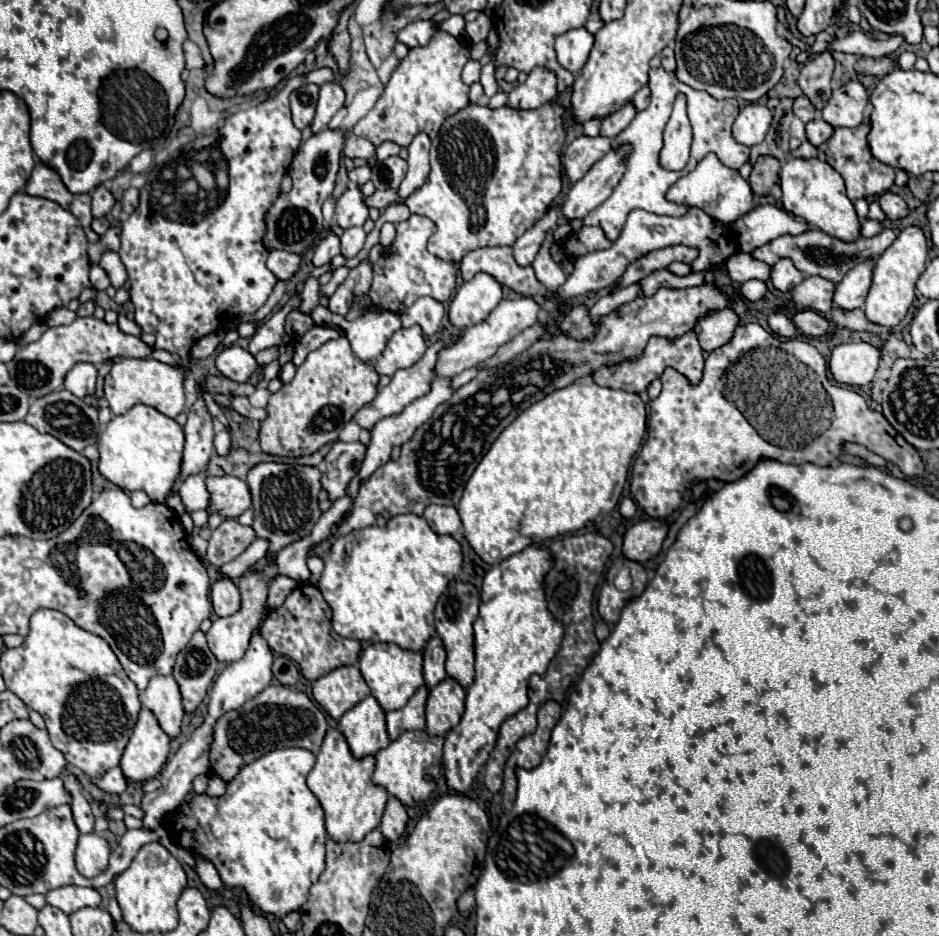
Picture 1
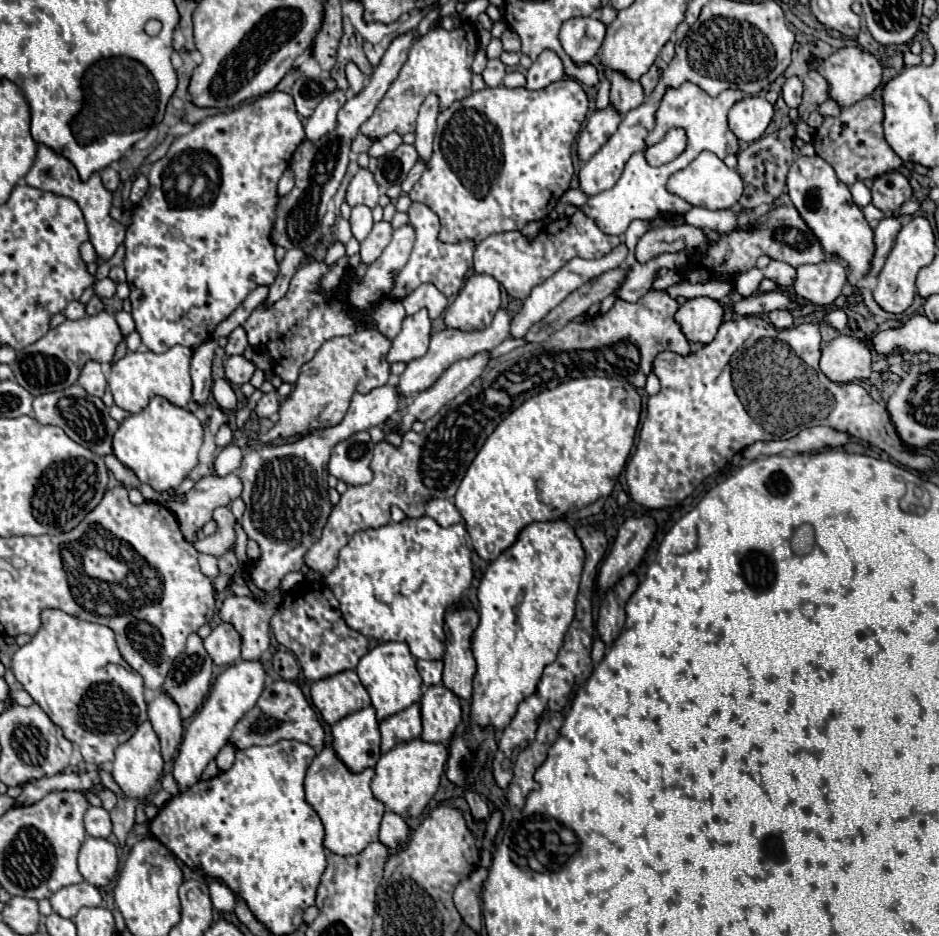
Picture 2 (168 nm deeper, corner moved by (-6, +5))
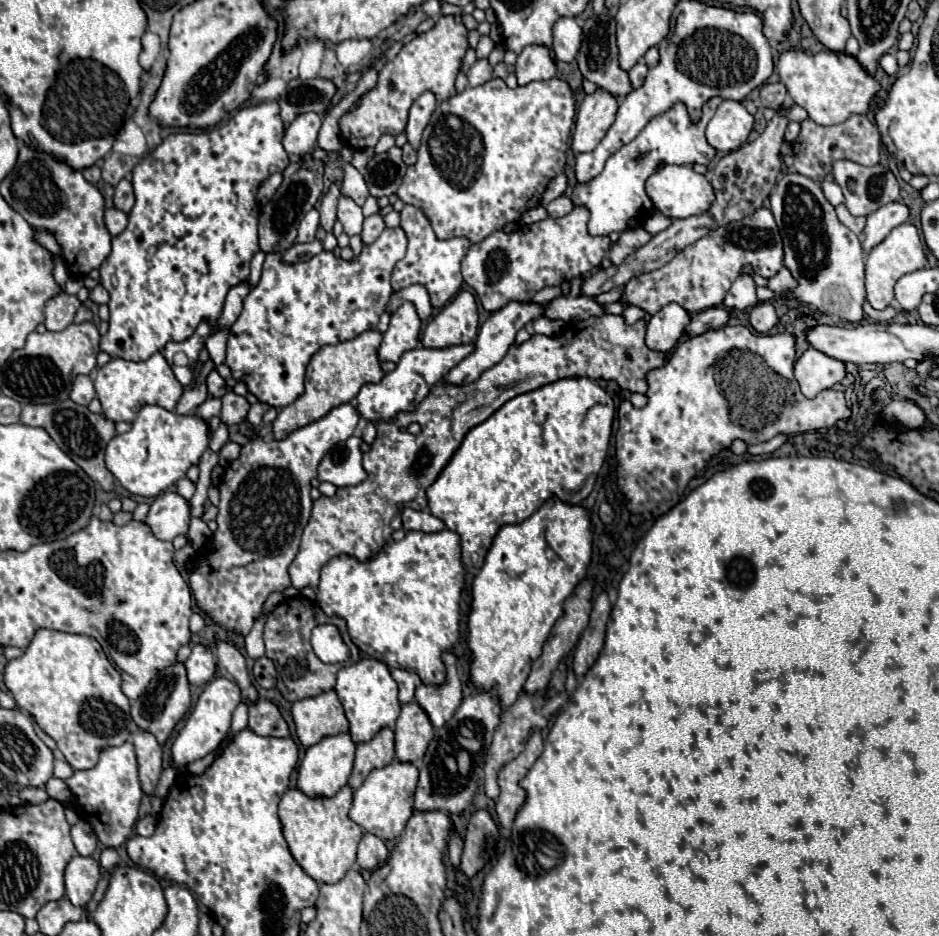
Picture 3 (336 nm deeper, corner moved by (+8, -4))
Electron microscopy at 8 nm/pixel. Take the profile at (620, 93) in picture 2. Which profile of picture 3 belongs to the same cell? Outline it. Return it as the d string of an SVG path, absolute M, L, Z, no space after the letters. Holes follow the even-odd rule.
M616 6L606 8L602 14L598 16L590 16L584 26L582 26L582 44L580 44L580 52L576 56L578 60L578 68L582 72L582 76L590 82L594 82L598 88L604 88L606 92L612 92L614 96L626 96L632 90L628 72L620 68L618 64L618 46L616 46Z

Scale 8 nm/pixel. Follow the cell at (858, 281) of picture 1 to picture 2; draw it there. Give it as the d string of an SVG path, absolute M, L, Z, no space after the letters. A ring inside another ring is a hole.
M884 217L880 221L880 225L874 229L876 251L874 251L874 257L870 261L870 273L868 273L870 277L876 277L880 273L880 269L884 267L884 261L894 247L894 241L896 241L900 227L902 227L902 217Z

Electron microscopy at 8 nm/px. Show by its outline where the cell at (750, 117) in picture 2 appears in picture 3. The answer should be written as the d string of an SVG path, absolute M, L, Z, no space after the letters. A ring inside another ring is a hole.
M722 100L706 128L706 140L714 150L732 152L740 148L754 126L752 114L734 100Z

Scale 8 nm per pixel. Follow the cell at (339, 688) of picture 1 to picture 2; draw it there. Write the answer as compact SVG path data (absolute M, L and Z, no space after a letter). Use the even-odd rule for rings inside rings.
M340 671L332 677L314 681L310 693L322 719L330 725L370 705L370 695L356 671Z

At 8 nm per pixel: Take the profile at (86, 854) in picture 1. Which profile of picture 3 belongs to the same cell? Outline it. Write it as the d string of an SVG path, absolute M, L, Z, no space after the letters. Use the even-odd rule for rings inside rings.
M76 854L70 864L66 866L64 882L66 882L66 896L74 906L84 908L100 880L100 864L90 856Z

